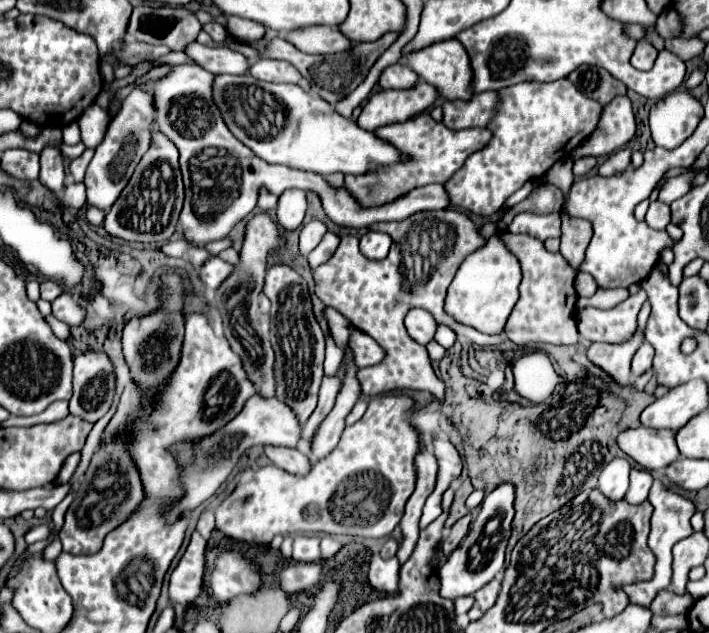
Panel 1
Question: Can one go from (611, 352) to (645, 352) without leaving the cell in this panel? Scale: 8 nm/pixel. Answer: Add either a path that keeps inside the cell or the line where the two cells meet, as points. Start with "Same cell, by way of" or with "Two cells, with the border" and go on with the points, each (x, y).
Two cells, with the border (633, 378), (631, 362), (636, 351), (638, 351), (645, 340)

